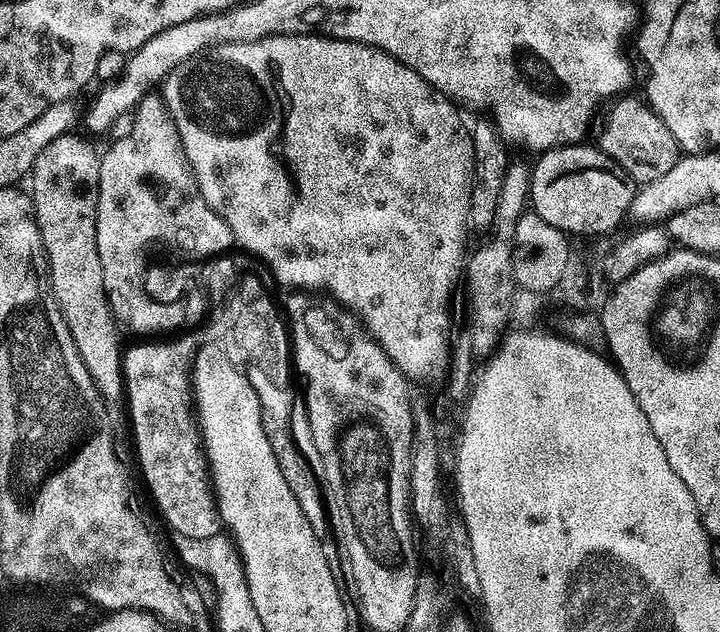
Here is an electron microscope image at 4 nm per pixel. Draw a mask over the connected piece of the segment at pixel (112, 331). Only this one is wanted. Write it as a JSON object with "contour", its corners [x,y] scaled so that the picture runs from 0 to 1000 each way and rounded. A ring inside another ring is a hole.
{"contour":[[[96,212],[75,218],[47,256],[42,274],[44,297],[44,335],[50,342],[50,356],[58,377],[61,403],[67,408],[67,446],[72,468],[86,491],[86,500],[103,535],[103,547],[108,547],[108,560],[125,595],[131,598],[146,634],[157,636],[174,625],[172,590],[169,587],[169,549],[167,551],[167,525],[156,486],[150,483],[147,453],[142,446],[142,408],[136,408],[136,364],[133,340],[136,339],[136,288],[139,286],[138,239],[128,236],[122,222],[115,222],[107,212]]]}

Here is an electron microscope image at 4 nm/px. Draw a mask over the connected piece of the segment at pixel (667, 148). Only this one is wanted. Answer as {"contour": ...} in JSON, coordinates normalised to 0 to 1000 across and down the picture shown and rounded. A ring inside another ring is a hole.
{"contour":[[[867,149],[849,166],[844,185],[839,190],[839,204],[833,209],[831,233],[840,241],[885,293],[908,288],[908,282],[919,282],[942,256],[947,236],[936,212],[931,212],[925,193],[914,187],[911,176],[893,157],[889,158],[879,149]]]}

